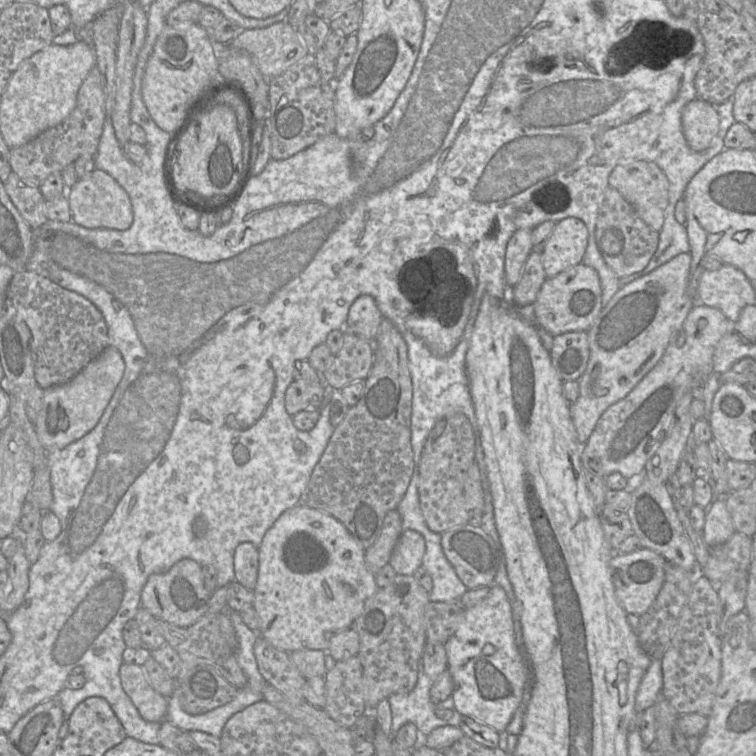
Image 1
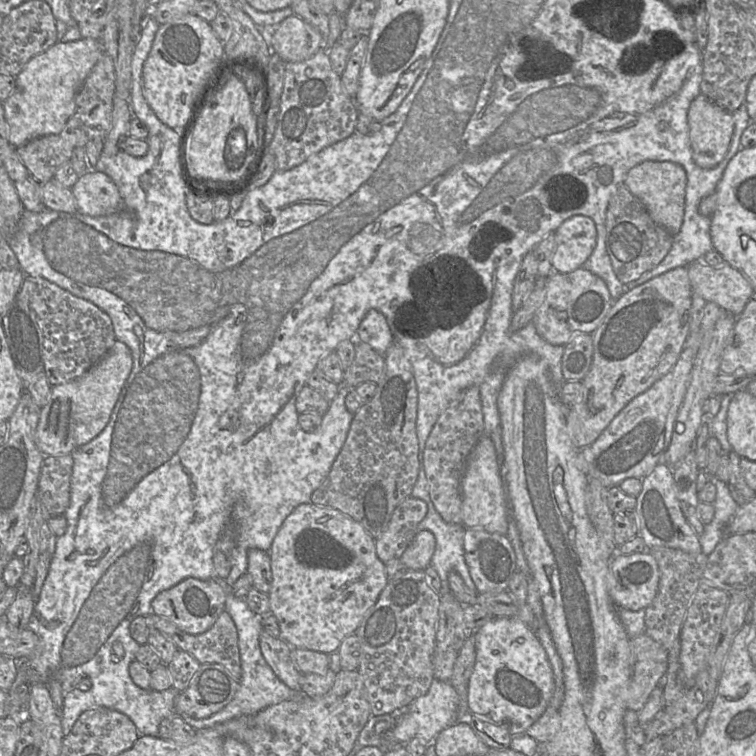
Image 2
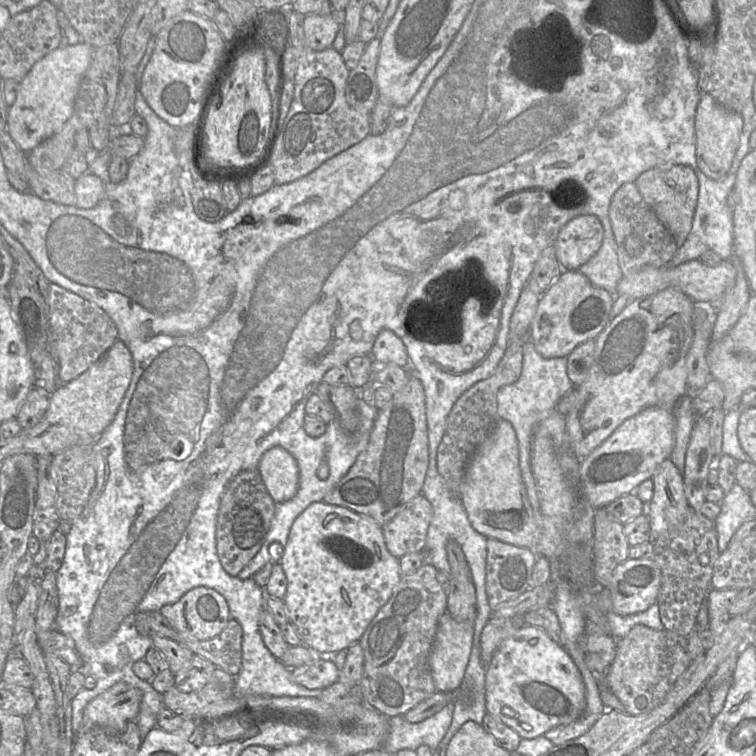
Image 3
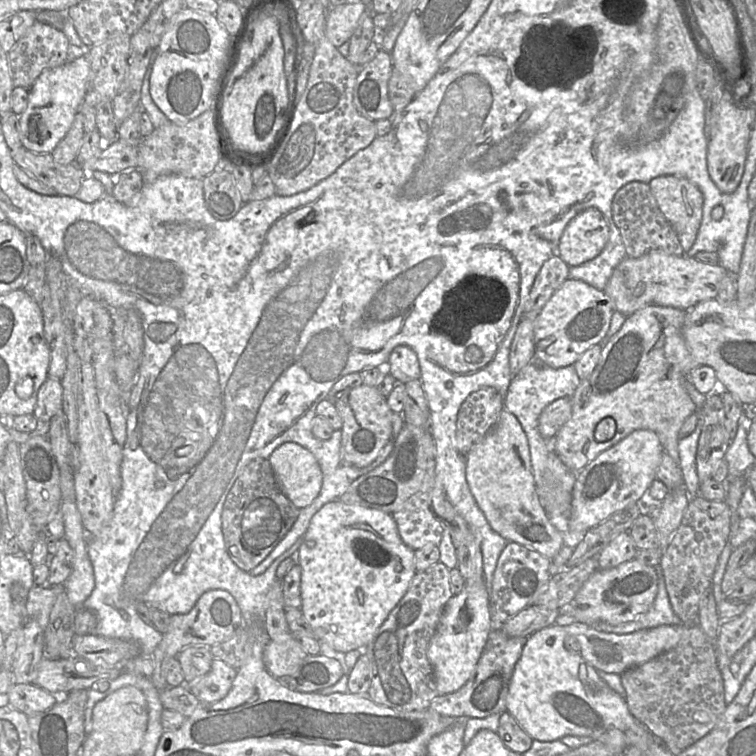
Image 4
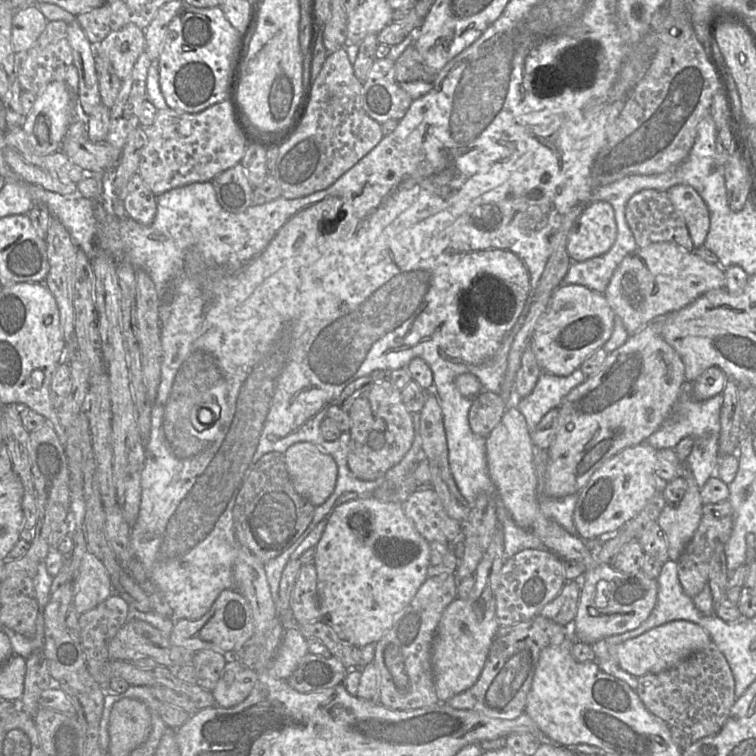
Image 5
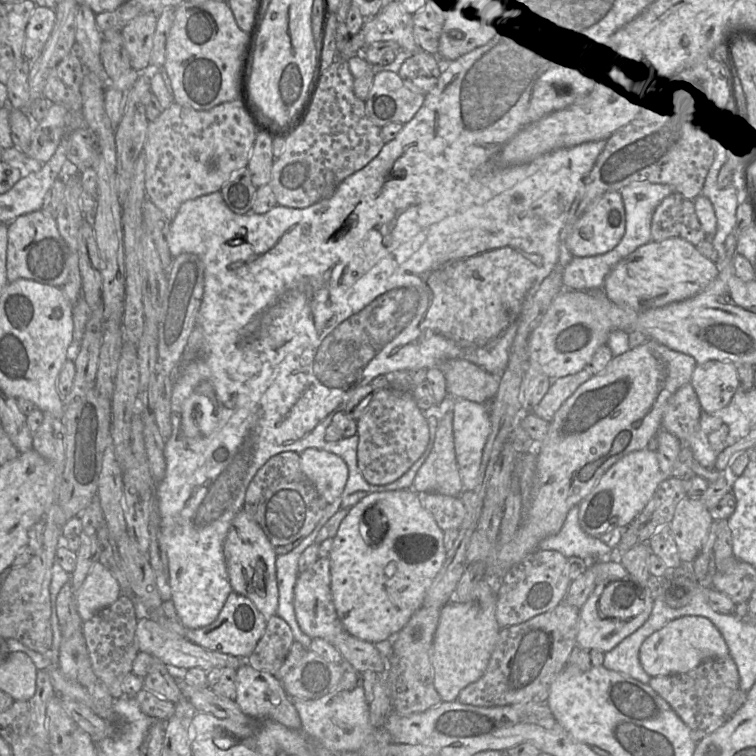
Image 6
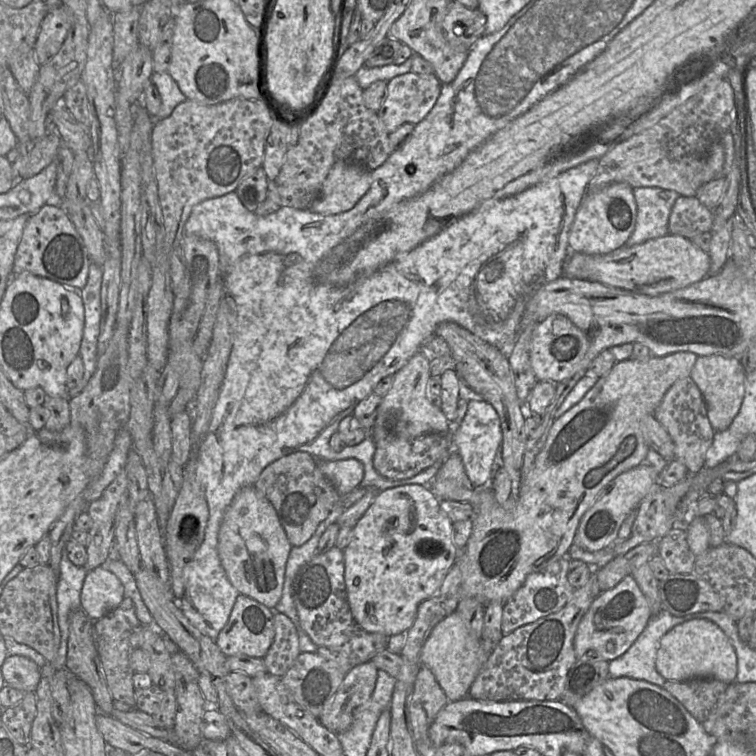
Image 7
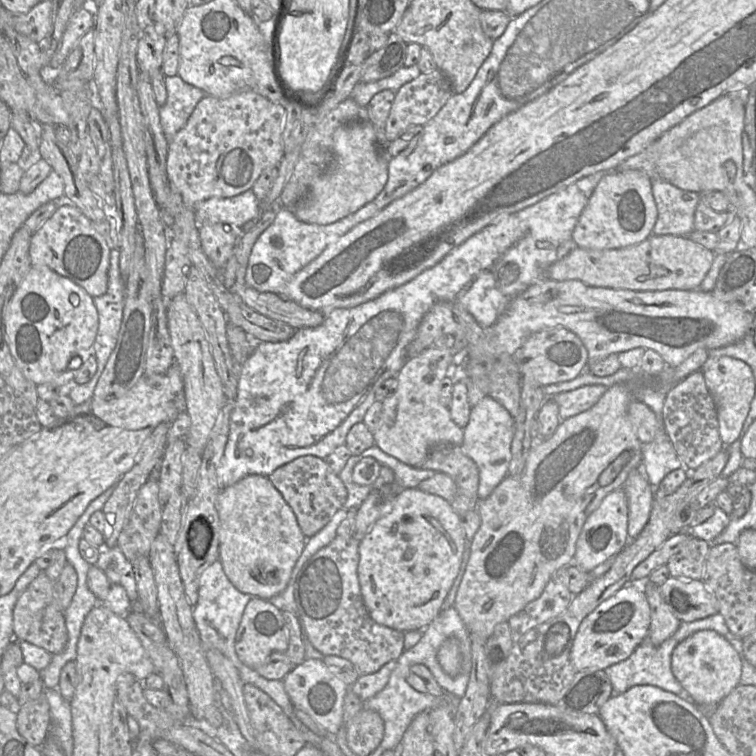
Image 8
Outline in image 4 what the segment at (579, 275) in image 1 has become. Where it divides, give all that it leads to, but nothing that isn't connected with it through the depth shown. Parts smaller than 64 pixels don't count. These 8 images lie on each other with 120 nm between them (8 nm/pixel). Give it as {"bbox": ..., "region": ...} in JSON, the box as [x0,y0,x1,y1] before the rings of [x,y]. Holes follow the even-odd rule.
{"bbox":[534,279,615,369],"region":[[[566,279],[534,320],[534,364],[558,369],[573,366],[580,356],[607,334],[615,309],[610,297],[584,281]]]}

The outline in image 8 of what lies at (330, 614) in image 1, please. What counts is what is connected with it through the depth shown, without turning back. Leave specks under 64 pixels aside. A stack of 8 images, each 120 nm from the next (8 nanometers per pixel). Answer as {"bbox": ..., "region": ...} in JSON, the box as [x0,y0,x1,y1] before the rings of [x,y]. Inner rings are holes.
{"bbox":[358,488,465,633],"region":[[[404,488],[386,515],[360,539],[358,579],[370,617],[403,633],[423,631],[443,609],[457,577],[465,535],[450,502],[419,488]]]}

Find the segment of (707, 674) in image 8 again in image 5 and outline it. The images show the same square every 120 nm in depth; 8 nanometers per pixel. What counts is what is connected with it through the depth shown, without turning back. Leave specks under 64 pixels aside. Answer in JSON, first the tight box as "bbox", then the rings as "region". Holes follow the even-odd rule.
{"bbox":[591,620,711,677],"region":[[[675,620],[652,628],[620,644],[608,644],[605,639],[591,644],[596,659],[614,659],[626,672],[640,677],[668,670],[711,642],[710,635],[698,624]]]}

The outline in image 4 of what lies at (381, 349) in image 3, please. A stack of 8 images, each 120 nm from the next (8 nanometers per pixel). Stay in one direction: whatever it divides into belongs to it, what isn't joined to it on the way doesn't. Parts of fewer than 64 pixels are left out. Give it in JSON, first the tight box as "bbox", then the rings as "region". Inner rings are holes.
{"bbox":[384,345,420,383],"region":[[[406,345],[395,347],[389,355],[384,372],[399,383],[420,380],[420,364],[415,351]]]}

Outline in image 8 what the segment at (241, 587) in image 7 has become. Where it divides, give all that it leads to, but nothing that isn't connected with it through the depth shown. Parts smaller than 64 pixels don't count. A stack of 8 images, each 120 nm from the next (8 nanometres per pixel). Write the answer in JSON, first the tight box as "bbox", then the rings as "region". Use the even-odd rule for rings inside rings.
{"bbox":[216,474,307,600],"region":[[[251,474],[221,489],[216,508],[220,521],[219,560],[231,583],[239,591],[265,600],[281,593],[286,588],[292,569],[307,541],[282,494],[267,476]]]}

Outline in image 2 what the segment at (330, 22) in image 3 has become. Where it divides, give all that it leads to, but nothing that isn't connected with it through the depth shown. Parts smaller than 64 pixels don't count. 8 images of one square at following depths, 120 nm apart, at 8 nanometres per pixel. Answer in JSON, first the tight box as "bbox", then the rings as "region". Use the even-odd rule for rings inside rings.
{"bbox":[259,15,322,63],"region":[[[296,15],[277,25],[259,27],[267,46],[285,63],[308,60],[322,48],[320,33]]]}

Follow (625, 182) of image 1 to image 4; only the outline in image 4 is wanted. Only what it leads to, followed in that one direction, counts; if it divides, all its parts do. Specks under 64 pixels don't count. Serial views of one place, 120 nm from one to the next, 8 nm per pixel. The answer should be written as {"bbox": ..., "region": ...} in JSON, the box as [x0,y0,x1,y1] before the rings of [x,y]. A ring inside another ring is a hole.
{"bbox":[648,175,702,253],"region":[[[674,175],[655,177],[648,185],[686,253],[695,242],[702,220],[701,191],[688,179]]]}

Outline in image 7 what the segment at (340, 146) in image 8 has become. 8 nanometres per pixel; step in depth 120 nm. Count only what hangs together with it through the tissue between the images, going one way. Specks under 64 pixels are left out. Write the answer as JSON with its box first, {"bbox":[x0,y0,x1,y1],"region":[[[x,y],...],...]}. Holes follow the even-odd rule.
{"bbox":[308,160,371,215],"region":[[[337,160],[326,176],[321,192],[308,209],[334,215],[352,209],[371,185],[371,171],[345,160]]]}

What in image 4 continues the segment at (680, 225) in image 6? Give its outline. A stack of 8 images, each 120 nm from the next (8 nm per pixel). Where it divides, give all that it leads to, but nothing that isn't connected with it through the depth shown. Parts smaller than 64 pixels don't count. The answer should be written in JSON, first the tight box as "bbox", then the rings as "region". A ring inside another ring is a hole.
{"bbox":[612,181,684,258],"region":[[[632,181],[620,188],[612,200],[612,218],[621,233],[626,257],[638,258],[650,251],[684,254],[677,233],[659,209],[648,183]]]}

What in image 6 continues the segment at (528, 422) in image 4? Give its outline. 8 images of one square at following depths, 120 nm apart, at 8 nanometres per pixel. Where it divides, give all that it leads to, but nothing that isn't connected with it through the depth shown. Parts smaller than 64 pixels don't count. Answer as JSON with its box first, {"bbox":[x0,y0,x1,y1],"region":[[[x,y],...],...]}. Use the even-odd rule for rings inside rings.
{"bbox":[532,369,592,423],"region":[[[582,369],[573,375],[551,379],[548,391],[539,404],[534,408],[532,413],[550,423],[554,414],[564,401],[591,376],[592,374],[585,369]]]}

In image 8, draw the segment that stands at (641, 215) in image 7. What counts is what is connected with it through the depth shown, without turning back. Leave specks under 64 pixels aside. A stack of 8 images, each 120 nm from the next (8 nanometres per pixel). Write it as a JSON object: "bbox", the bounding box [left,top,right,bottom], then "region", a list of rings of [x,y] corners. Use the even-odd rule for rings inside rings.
{"bbox":[650,179,701,236],"region":[[[650,179],[657,219],[652,235],[687,236],[694,231],[694,213],[701,195],[679,189],[662,179]]]}

